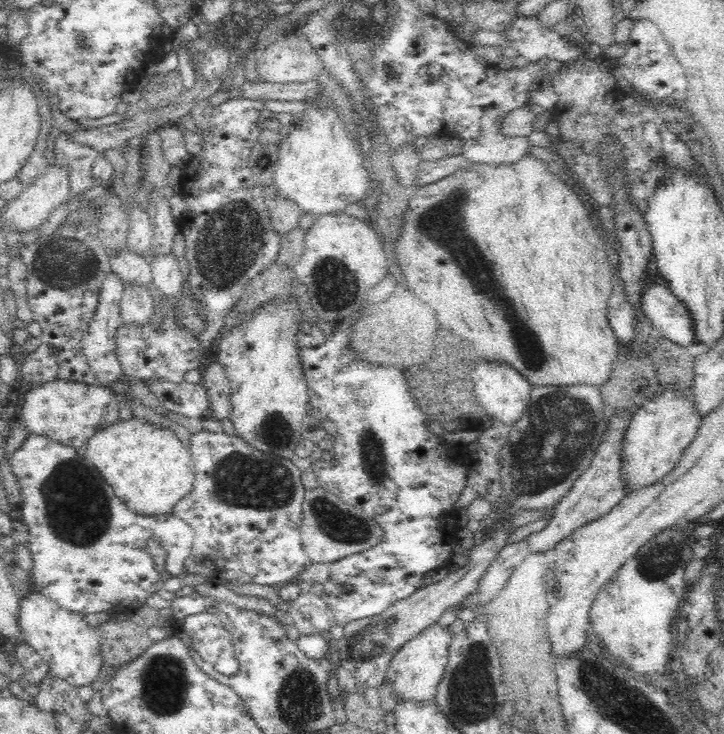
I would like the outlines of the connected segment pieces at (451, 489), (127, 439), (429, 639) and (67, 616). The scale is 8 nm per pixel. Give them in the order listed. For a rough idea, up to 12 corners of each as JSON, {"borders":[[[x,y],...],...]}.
{"borders":[[[353,314],[299,350],[319,486],[384,530],[329,563],[341,627],[450,565],[468,478]],[[132,416],[78,452],[140,516],[193,490],[189,449]],[[437,623],[398,650],[385,676],[398,702],[435,698],[450,628]],[[32,588],[20,602],[26,644],[53,677],[99,679],[100,630]]]}

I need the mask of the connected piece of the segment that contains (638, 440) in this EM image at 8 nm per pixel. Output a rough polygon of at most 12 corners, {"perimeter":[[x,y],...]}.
{"perimeter":[[693,387],[658,390],[622,443],[625,492],[658,484],[702,418]]}

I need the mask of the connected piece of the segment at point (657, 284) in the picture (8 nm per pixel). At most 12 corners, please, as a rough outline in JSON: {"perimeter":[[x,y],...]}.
{"perimeter":[[657,278],[641,309],[658,336],[696,344],[690,311]]}

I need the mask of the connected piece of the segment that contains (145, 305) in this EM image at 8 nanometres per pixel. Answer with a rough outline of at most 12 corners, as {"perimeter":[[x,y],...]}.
{"perimeter":[[125,284],[123,326],[144,326],[154,312],[154,289]]}

